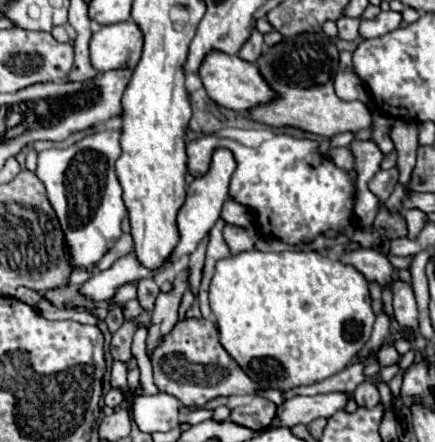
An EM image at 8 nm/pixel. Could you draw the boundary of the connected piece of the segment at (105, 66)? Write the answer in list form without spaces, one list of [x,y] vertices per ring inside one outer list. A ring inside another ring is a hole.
[[[133,21],[103,25],[93,33],[89,43],[91,65],[99,71],[113,71],[121,67],[133,69],[139,63],[143,49],[143,33]]]

